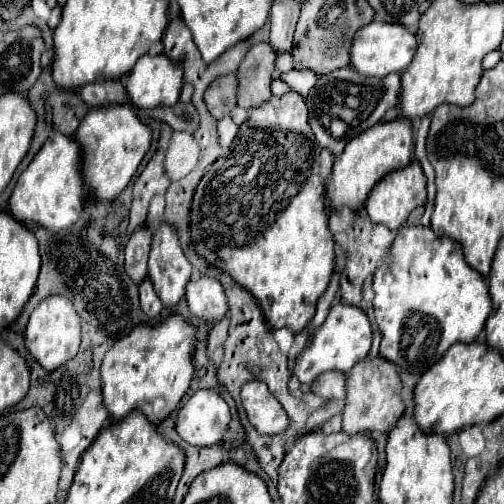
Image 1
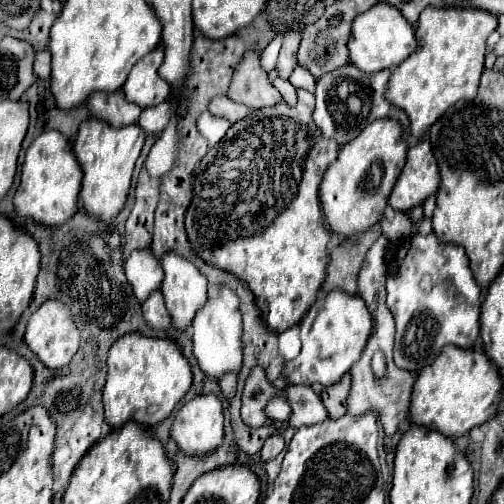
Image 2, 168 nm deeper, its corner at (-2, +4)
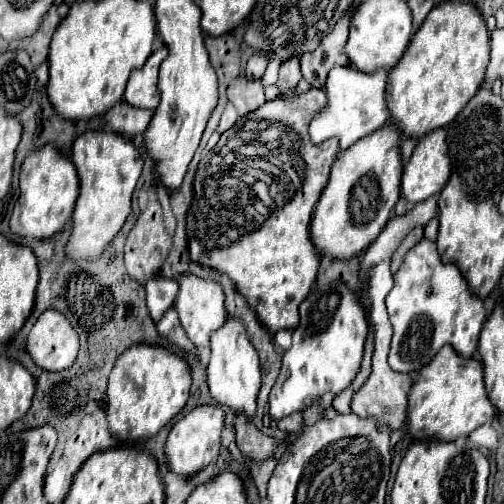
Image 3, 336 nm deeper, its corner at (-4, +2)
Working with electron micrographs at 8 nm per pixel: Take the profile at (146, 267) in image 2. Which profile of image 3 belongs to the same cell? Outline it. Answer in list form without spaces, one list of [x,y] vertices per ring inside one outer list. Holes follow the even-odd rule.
[[[156,275],[150,281],[146,281],[144,287],[146,287],[146,301],[148,301],[150,317],[156,323],[174,305],[176,295],[178,295],[178,281]]]

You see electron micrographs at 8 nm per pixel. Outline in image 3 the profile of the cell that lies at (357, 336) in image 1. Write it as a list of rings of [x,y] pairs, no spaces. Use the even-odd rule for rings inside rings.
[[[342,281],[314,287],[300,305],[300,325],[292,331],[292,347],[283,355],[278,383],[273,386],[276,395],[271,389],[270,417],[278,421],[290,413],[302,411],[312,399],[318,399],[324,393],[340,393],[350,387],[362,365],[366,337],[368,321],[364,307]],[[326,309],[334,309],[334,313],[328,317]]]

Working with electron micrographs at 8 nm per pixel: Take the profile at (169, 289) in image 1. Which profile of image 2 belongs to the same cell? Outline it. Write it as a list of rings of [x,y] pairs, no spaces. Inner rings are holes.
[[[164,253],[160,261],[164,269],[162,295],[170,311],[172,323],[178,329],[186,329],[206,297],[206,277],[180,253]]]

